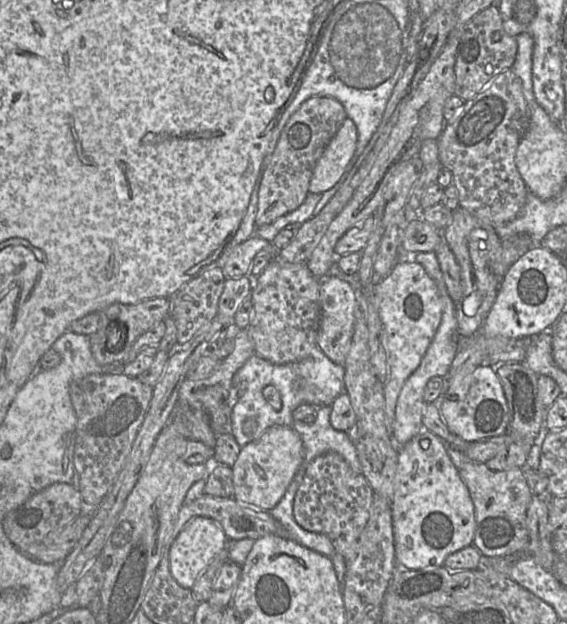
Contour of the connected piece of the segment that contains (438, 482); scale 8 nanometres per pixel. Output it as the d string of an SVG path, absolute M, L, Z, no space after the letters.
M425 429L398 451L392 506L396 563L407 569L443 566L446 557L473 544L475 509L442 439Z

